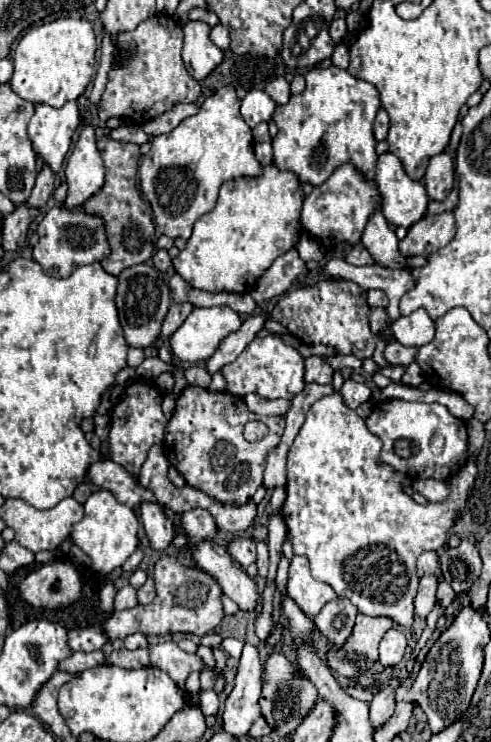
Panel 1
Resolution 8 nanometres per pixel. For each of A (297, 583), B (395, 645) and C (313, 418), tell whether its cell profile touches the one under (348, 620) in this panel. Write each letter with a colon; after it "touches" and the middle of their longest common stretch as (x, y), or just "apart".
A: touches (324, 605)
B: apart
C: touches (350, 602)

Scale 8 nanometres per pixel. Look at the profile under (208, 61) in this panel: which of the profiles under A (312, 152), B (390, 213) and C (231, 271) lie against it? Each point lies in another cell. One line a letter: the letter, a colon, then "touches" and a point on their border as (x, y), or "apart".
A: apart
B: apart
C: apart

